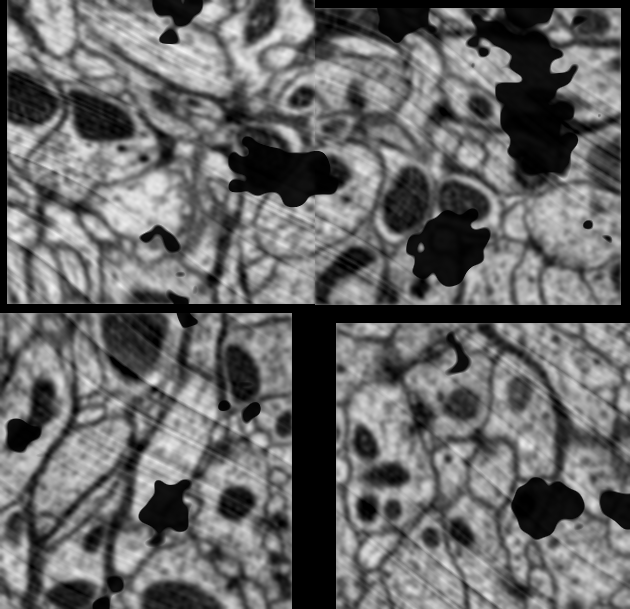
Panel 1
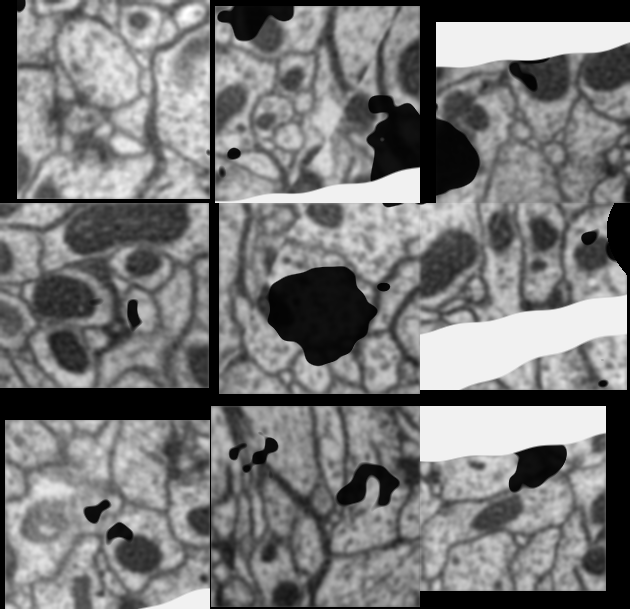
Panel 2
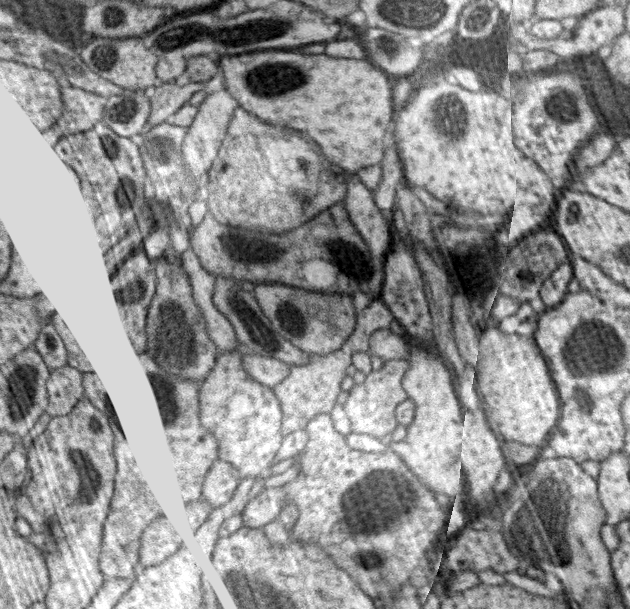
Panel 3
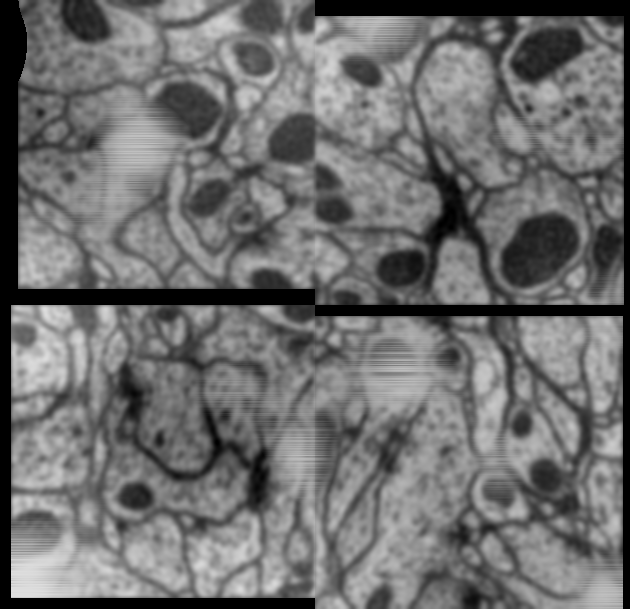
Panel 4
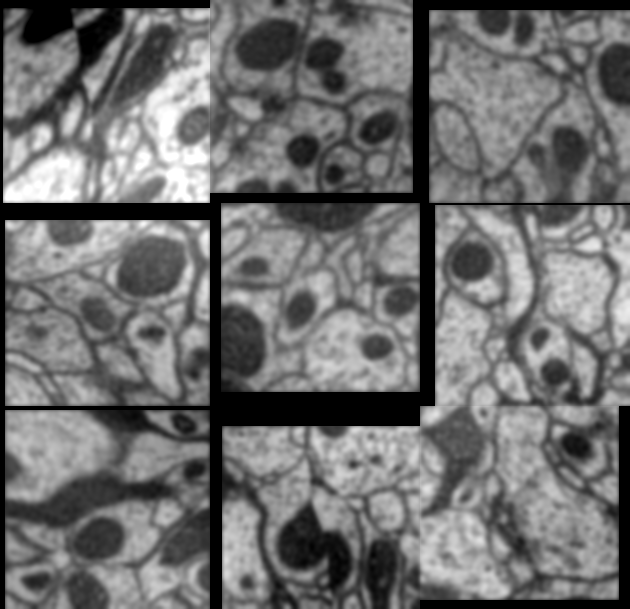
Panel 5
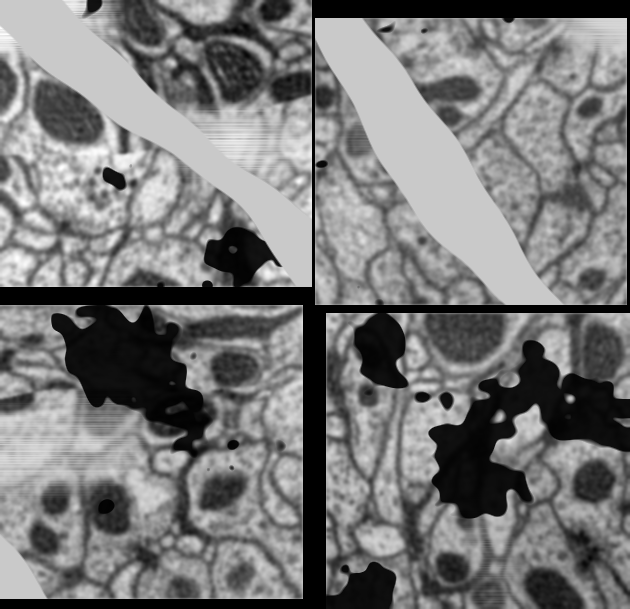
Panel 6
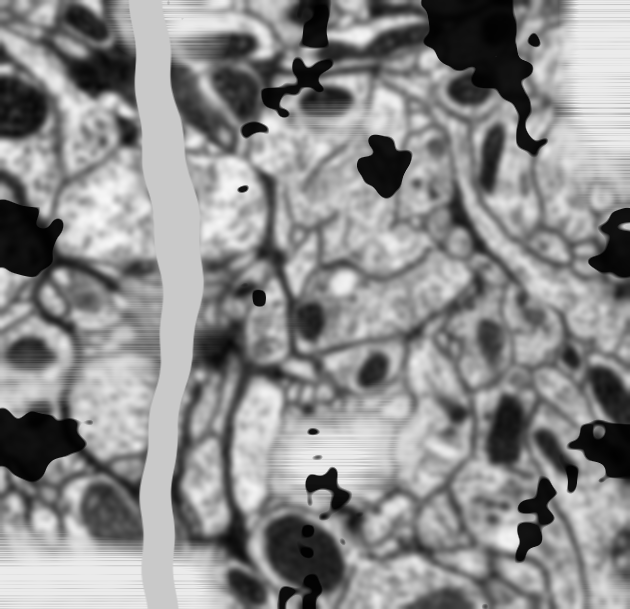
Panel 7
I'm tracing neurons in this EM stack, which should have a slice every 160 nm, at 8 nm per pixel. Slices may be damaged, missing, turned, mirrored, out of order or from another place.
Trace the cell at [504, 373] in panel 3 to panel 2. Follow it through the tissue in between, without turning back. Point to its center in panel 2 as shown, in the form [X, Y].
[281, 417]

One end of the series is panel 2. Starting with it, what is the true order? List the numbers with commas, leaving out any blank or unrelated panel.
2, 5, 4, 6, 1, 7, 3

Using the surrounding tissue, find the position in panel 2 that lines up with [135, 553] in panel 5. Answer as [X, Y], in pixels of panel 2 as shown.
[35, 220]

